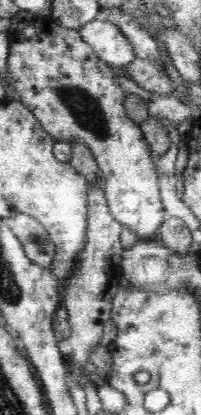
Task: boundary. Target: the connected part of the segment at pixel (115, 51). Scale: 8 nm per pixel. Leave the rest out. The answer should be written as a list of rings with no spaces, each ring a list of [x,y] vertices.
[[[94,19],[80,27],[79,33],[100,60],[107,62],[115,69],[130,64],[137,56],[134,47],[126,40],[120,27],[110,21]]]

